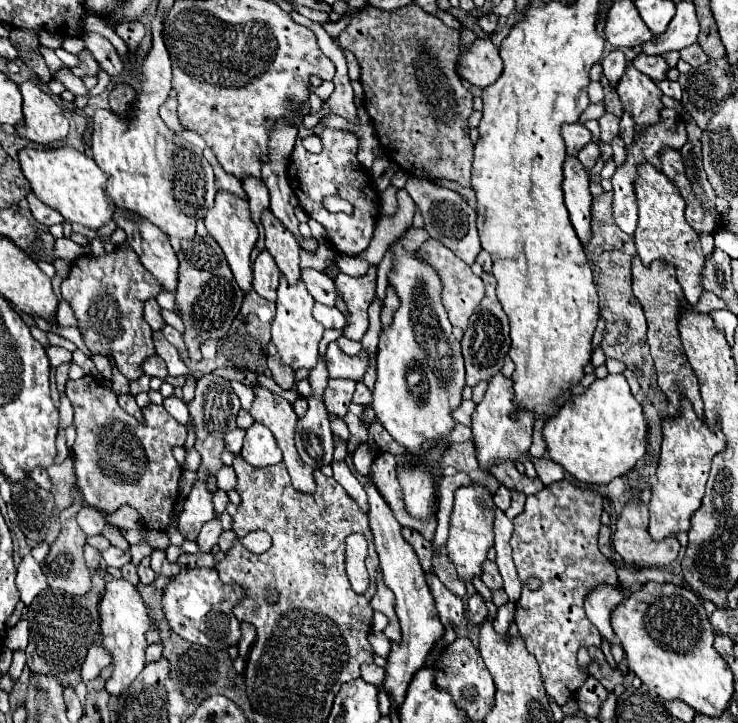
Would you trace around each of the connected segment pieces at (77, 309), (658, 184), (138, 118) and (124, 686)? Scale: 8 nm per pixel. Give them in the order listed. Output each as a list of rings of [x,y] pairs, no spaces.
[[[121,245],[113,255],[93,257],[83,255],[73,261],[69,277],[61,283],[61,295],[71,305],[83,341],[89,351],[101,355],[113,355],[119,371],[127,379],[141,377],[141,365],[147,357],[155,355],[151,341],[151,327],[143,319],[143,305],[147,299],[155,297],[163,287],[143,271],[139,257],[131,247]]]
[[[645,165],[645,167],[639,167],[635,193],[637,193],[637,205],[639,205],[639,227],[633,239],[635,239],[639,259],[643,261],[643,265],[651,265],[653,261],[671,263],[677,269],[677,281],[685,293],[685,299],[691,305],[697,305],[701,295],[705,293],[701,285],[705,257],[701,253],[699,235],[695,235],[695,231],[691,231],[691,225],[685,221],[685,213],[683,213],[685,201],[679,189],[653,165]]]
[[[155,11],[151,23],[153,49],[143,59],[141,93],[135,101],[135,113],[123,121],[113,111],[97,109],[93,115],[91,149],[95,163],[111,177],[107,193],[119,211],[151,221],[169,237],[193,239],[195,223],[205,219],[217,191],[213,187],[213,167],[203,157],[203,151],[175,137],[159,117],[159,105],[167,101],[171,91],[171,61],[161,33],[163,17],[163,13]]]
[[[107,577],[107,591],[99,603],[99,617],[101,617],[103,645],[111,651],[113,665],[115,665],[105,689],[111,695],[119,697],[123,691],[129,689],[129,685],[137,679],[137,675],[145,667],[145,647],[147,647],[145,633],[153,627],[151,627],[151,619],[147,615],[145,603],[143,603],[137,587],[133,587],[125,579],[115,579],[115,577]]]

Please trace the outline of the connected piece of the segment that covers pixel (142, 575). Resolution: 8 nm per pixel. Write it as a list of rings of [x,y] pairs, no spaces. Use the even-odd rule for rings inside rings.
[[[143,559],[143,561],[141,561],[137,573],[139,573],[139,579],[141,579],[143,585],[149,585],[149,583],[155,581],[155,573],[153,573],[153,569],[151,569],[151,565],[149,565],[149,559]]]

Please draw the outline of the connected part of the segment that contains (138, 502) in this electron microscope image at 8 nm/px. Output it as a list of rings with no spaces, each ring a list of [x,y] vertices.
[[[89,375],[77,379],[77,381],[67,381],[67,397],[75,409],[75,427],[77,427],[77,441],[73,445],[73,459],[75,459],[75,473],[77,473],[77,485],[87,501],[87,505],[97,507],[105,511],[107,515],[115,513],[119,505],[127,503],[135,507],[143,519],[143,529],[145,531],[165,531],[171,521],[171,511],[175,505],[175,499],[179,495],[179,477],[181,469],[179,463],[175,461],[171,447],[183,445],[187,439],[187,425],[175,421],[163,405],[149,403],[143,407],[143,421],[137,423],[135,417],[127,415],[119,403],[117,395],[103,387],[99,381],[91,379]]]

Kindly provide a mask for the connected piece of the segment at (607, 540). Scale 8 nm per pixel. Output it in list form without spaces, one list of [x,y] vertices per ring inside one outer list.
[[[605,525],[599,531],[599,549],[607,559],[611,559],[611,533],[609,533],[609,527]]]

